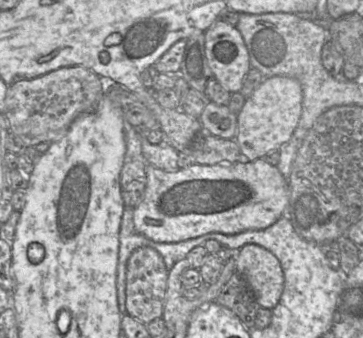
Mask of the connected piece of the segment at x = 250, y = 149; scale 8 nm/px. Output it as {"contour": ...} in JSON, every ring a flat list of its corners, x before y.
{"contour":[[272,76,246,98,237,115,237,132,234,140,244,160,254,161,266,154,279,151,296,129,302,112,303,92,298,80,286,76]]}

